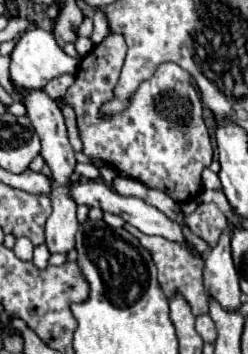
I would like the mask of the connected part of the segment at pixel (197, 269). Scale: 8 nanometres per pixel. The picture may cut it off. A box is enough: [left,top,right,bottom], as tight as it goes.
[124,226,208,316]

